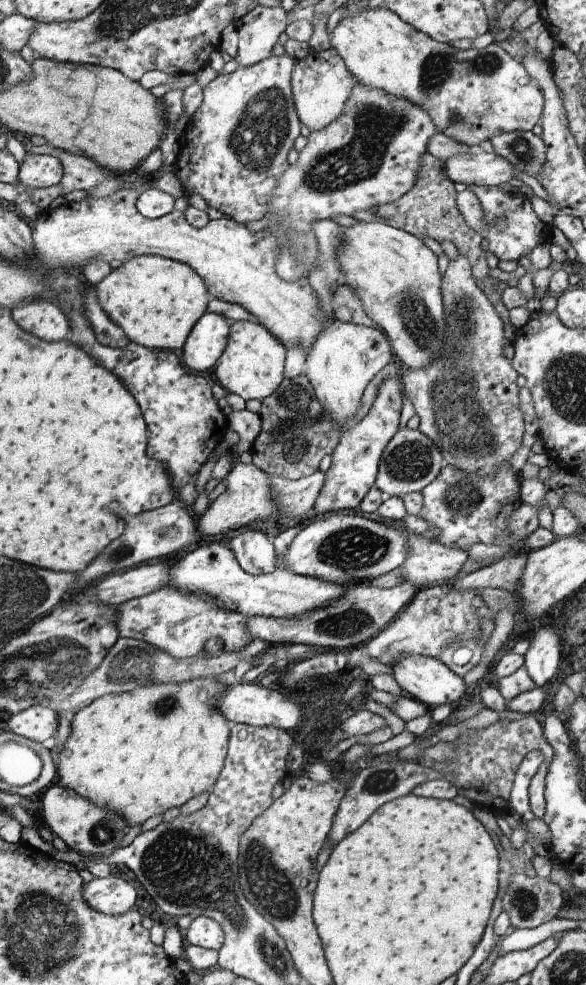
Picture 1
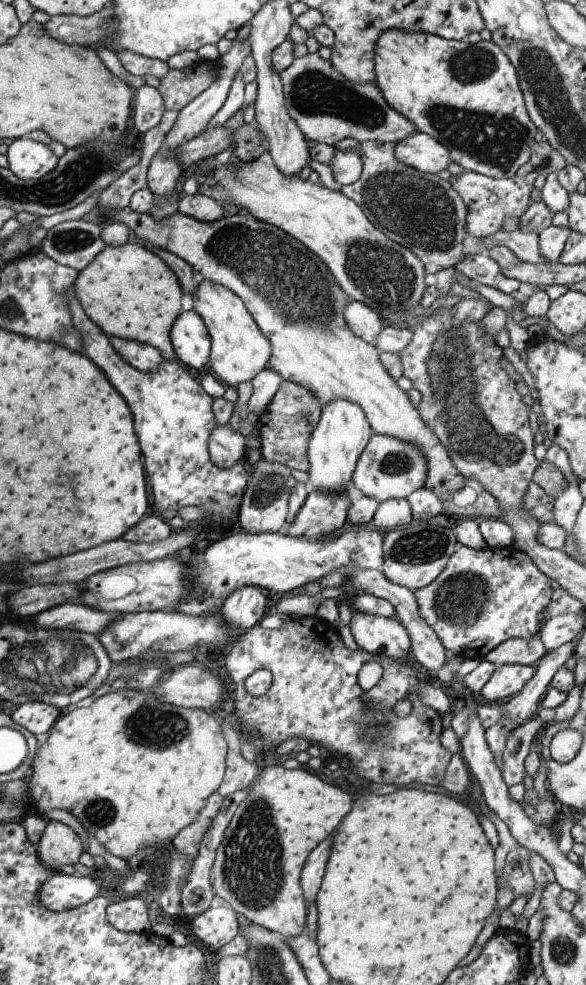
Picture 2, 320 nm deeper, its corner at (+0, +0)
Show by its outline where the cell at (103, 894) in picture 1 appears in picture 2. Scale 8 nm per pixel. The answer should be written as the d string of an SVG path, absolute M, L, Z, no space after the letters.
M55 872L40 888L40 904L57 912L84 907L98 896L100 887L96 878Z

